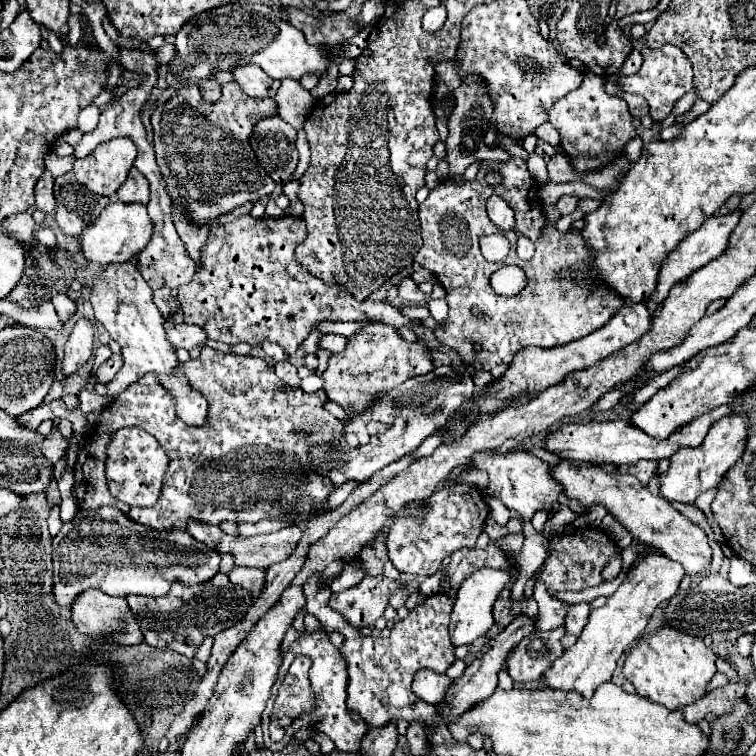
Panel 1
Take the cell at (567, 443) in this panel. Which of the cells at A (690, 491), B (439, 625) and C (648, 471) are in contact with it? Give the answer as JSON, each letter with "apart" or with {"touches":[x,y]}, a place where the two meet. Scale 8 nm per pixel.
{"A":{"touches":[703,438]},"B":"apart","C":{"touches":[638,461]}}

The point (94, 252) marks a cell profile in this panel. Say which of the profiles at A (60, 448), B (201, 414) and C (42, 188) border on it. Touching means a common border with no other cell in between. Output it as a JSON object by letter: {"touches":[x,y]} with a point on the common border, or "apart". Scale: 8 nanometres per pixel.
{"A":"apart","B":{"touches":[118,263]},"C":"apart"}

